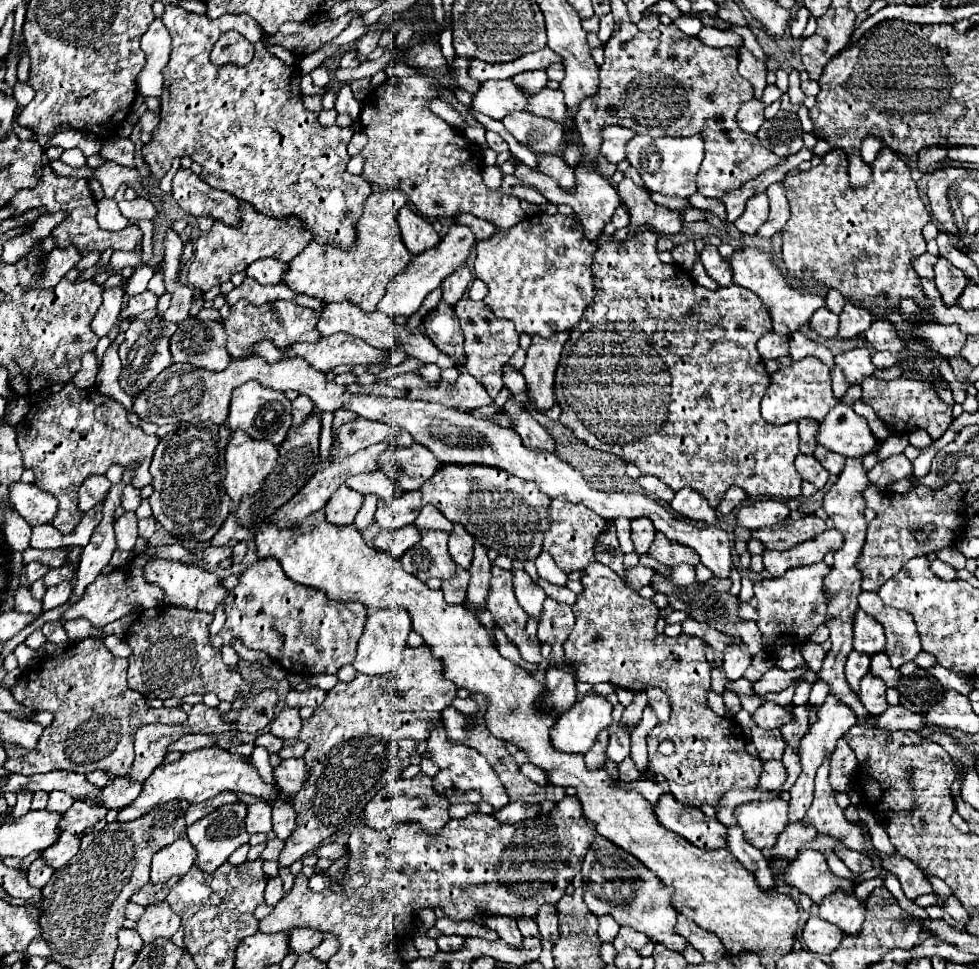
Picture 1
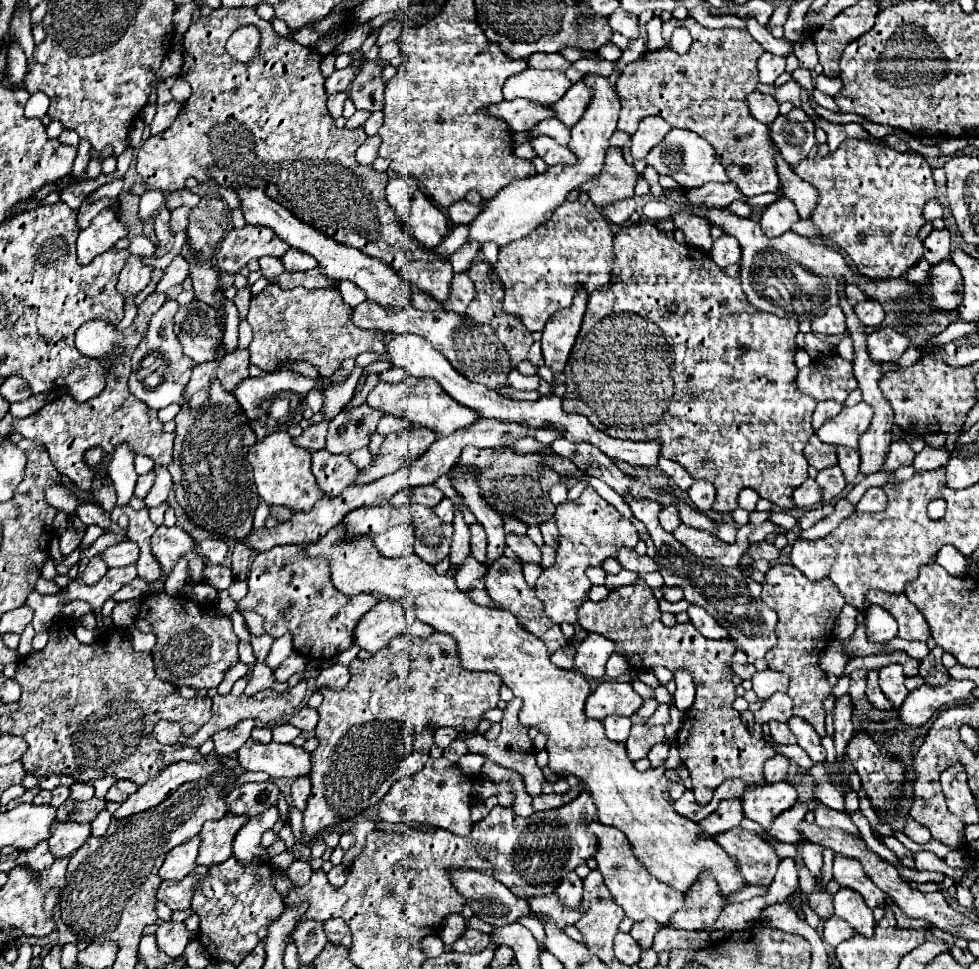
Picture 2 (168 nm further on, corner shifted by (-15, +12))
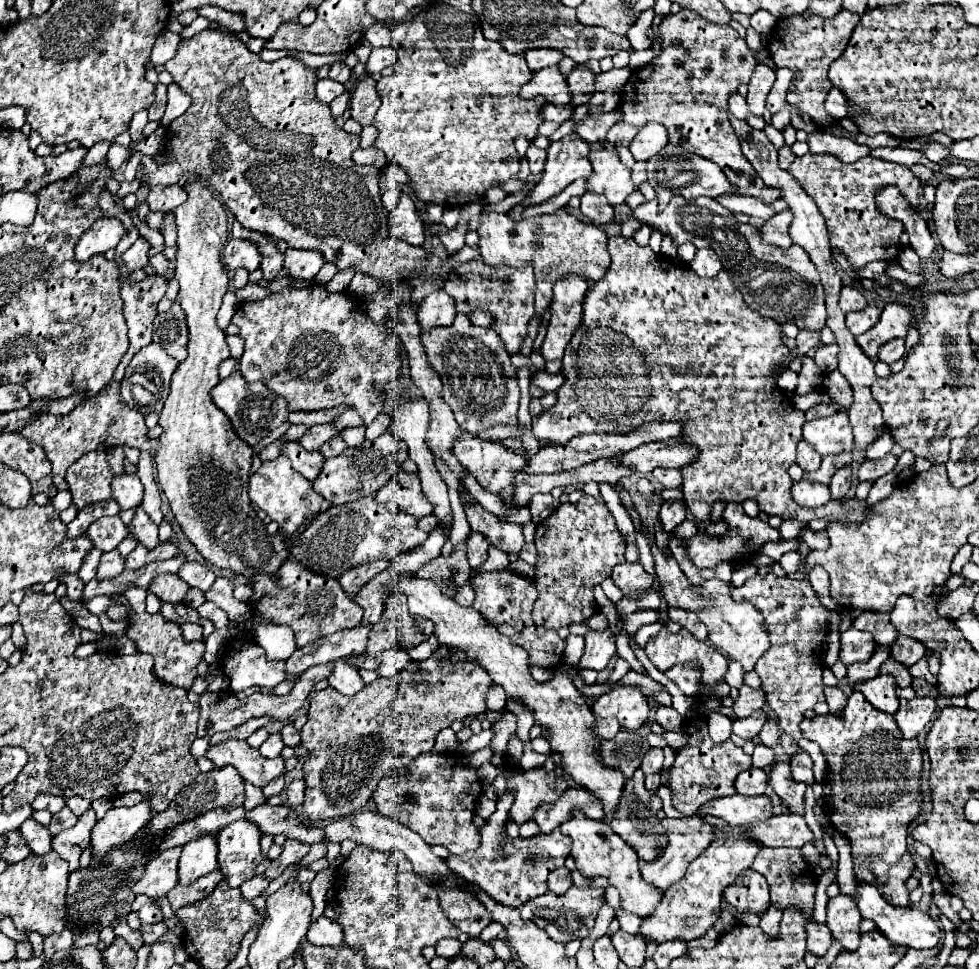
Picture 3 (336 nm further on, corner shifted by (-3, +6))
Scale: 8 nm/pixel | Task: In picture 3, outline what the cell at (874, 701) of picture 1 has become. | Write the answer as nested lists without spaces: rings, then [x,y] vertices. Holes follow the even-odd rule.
[[[878,675],[876,679],[858,681],[852,687],[860,691],[868,703],[872,703],[878,711],[894,715],[898,711],[898,697],[896,697],[896,679],[892,675]]]

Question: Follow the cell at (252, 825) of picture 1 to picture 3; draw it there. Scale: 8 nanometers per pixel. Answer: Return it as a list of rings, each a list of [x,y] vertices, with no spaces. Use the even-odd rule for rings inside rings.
[[[238,819],[218,831],[218,869],[232,887],[254,877],[254,869],[262,861],[260,837],[260,829],[248,819]]]

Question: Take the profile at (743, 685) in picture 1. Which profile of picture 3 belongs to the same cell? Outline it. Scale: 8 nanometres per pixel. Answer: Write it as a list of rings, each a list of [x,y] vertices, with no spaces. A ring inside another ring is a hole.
[[[731,660],[728,663],[728,673],[724,673],[724,681],[736,689],[740,689],[744,685],[744,671],[738,661]]]

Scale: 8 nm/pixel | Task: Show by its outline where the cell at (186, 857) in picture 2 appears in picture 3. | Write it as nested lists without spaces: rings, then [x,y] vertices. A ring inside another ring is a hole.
[[[182,847],[166,849],[160,855],[156,855],[144,869],[144,875],[140,881],[132,885],[132,891],[144,893],[148,897],[164,897],[170,889],[178,885],[178,859],[180,859]]]

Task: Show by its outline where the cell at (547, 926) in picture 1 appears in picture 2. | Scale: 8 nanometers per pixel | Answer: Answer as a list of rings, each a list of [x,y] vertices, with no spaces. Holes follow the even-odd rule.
[[[574,871],[568,873],[568,877],[564,877],[562,883],[558,885],[556,895],[558,895],[560,905],[568,909],[578,909],[582,901],[582,879]]]

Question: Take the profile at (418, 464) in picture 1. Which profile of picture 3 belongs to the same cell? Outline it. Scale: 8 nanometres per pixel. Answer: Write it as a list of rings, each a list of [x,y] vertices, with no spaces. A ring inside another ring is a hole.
[[[386,431],[374,441],[366,439],[364,445],[348,447],[338,457],[326,459],[320,475],[312,481],[312,487],[314,491],[322,493],[324,499],[332,505],[356,501],[360,497],[374,495],[400,469],[404,459],[408,459],[408,449],[404,447],[404,443],[400,443],[400,439],[396,439],[390,431]]]

